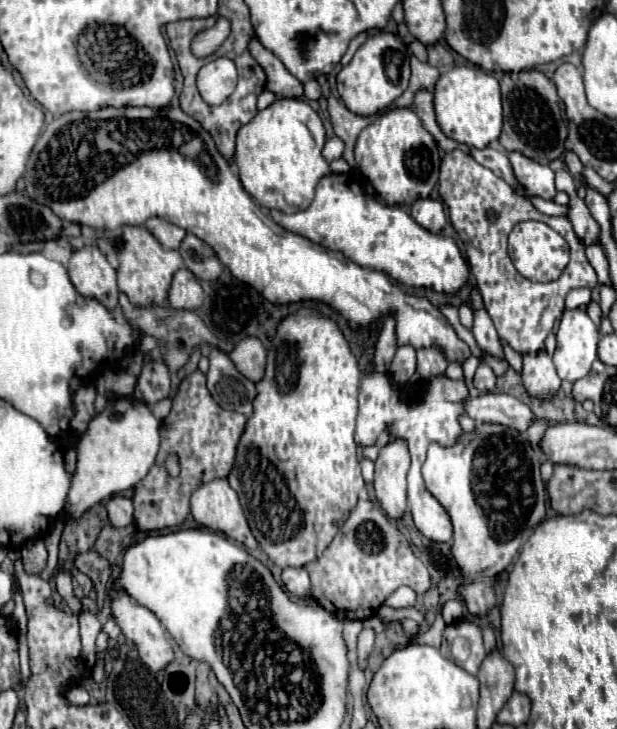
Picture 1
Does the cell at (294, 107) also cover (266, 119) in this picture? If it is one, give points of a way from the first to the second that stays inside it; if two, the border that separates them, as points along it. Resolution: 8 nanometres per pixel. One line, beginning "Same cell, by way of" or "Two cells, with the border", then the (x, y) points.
Same cell, by way of (280, 132), (265, 121)

